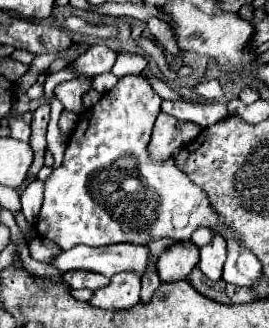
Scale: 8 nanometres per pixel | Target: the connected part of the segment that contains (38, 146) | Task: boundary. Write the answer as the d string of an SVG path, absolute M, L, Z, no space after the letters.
M40 104L40 106L36 108L34 120L32 120L32 124L30 124L30 128L32 128L32 142L30 142L30 146L32 146L32 152L34 152L34 162L32 162L32 166L30 166L30 170L28 170L26 182L18 188L20 194L28 188L28 184L30 184L32 180L38 178L38 172L40 172L40 168L44 166L46 126L48 126L48 118L50 118L50 104Z

